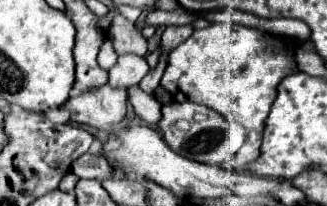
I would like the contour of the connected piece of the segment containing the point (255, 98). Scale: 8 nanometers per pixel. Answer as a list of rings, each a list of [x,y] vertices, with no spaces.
[[[215,23],[207,29],[195,31],[187,41],[183,41],[169,53],[169,63],[163,73],[161,85],[171,95],[173,87],[177,87],[189,101],[207,105],[225,115],[229,121],[239,121],[247,129],[249,139],[235,159],[241,167],[245,167],[247,163],[257,161],[257,157],[261,155],[265,119],[277,97],[277,85],[287,75],[299,73],[293,56],[290,48],[279,51],[271,43],[267,43],[265,33],[261,33],[259,29],[237,23]]]

